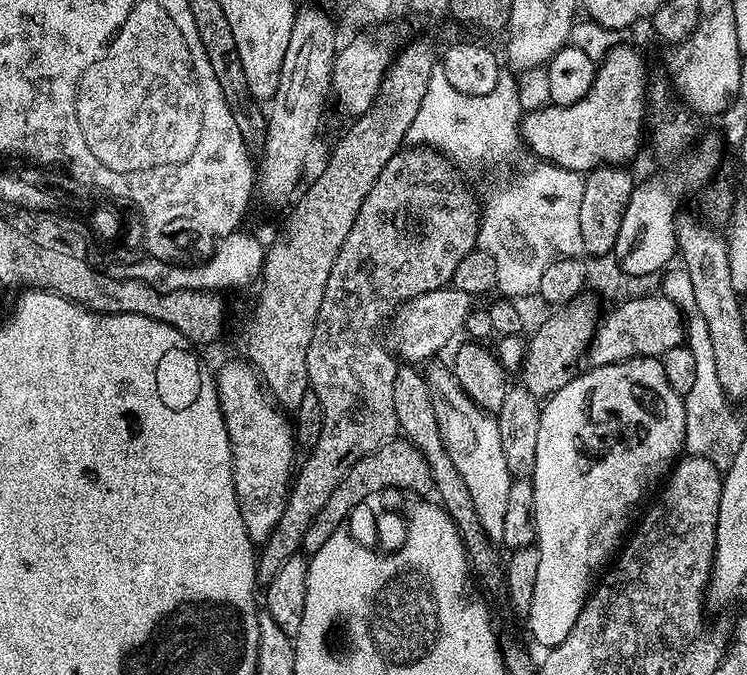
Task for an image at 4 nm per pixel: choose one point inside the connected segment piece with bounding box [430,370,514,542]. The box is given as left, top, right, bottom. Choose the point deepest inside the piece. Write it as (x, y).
(470, 435)

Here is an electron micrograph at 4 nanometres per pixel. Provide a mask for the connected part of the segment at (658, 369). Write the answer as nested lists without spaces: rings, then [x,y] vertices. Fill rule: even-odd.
[[[635,356],[632,360],[587,371],[573,380],[565,379],[558,391],[543,401],[538,426],[538,450],[530,473],[538,572],[526,621],[533,638],[544,650],[553,648],[562,642],[562,638],[566,638],[598,577],[621,547],[622,537],[629,531],[628,519],[632,511],[639,506],[648,487],[656,479],[659,481],[667,477],[685,451],[684,405],[676,400],[657,357]],[[673,401],[676,403],[671,410],[668,404]],[[668,415],[670,422],[659,422],[657,416]]]

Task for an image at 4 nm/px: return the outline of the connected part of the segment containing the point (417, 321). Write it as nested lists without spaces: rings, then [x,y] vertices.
[[[451,286],[424,293],[417,297],[417,300],[419,308],[407,308],[405,303],[401,303],[390,322],[395,346],[393,349],[403,361],[410,364],[420,364],[420,361],[432,357],[456,332],[461,333],[465,318],[472,309],[472,298],[464,291],[458,291]]]

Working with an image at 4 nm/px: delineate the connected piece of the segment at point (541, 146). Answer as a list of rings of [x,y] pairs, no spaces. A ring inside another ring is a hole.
[[[612,48],[608,52],[608,57],[603,61],[599,61],[596,69],[596,77],[590,86],[588,93],[578,102],[573,104],[549,104],[546,108],[535,108],[533,112],[524,112],[523,119],[520,122],[520,135],[523,137],[523,143],[529,148],[532,147],[533,157],[539,158],[541,161],[557,164],[559,168],[565,168],[571,172],[579,172],[587,174],[593,168],[601,166],[624,166],[627,160],[632,160],[636,156],[636,151],[640,148],[640,139],[646,136],[646,93],[650,83],[650,75],[648,76],[648,68],[644,65],[644,60],[632,48]]]

